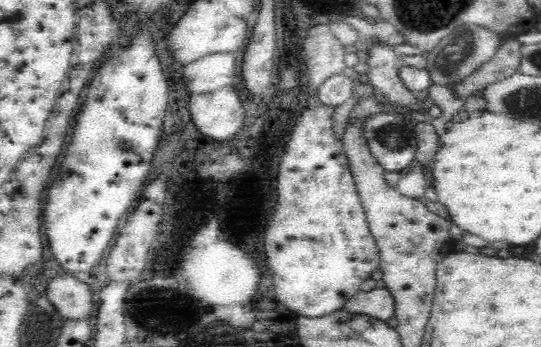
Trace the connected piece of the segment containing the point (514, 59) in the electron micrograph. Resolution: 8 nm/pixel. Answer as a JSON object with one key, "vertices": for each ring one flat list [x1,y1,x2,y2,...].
{"vertices":[[517,38,504,41,488,62,485,62,467,79,458,83,457,90,466,98,481,87,484,88,490,83,512,76,512,74,519,71,523,48,524,45]]}

